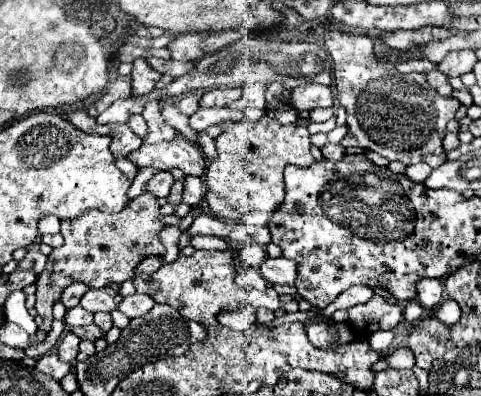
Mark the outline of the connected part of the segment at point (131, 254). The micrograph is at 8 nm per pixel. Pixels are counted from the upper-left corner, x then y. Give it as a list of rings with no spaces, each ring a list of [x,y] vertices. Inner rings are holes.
[[[142,193],[140,197],[132,199],[132,203],[124,207],[124,211],[116,215],[102,217],[100,211],[88,211],[76,221],[64,221],[60,231],[64,237],[64,245],[50,253],[46,269],[36,279],[36,287],[38,287],[36,309],[38,309],[38,315],[44,317],[44,325],[40,325],[38,329],[44,333],[50,333],[52,305],[60,301],[62,291],[70,283],[82,281],[92,289],[100,289],[112,283],[122,283],[134,277],[134,269],[142,259],[150,255],[162,257],[166,249],[158,239],[160,229],[164,229],[164,225],[156,219],[160,215],[162,213],[160,213],[158,199],[154,195]]]

